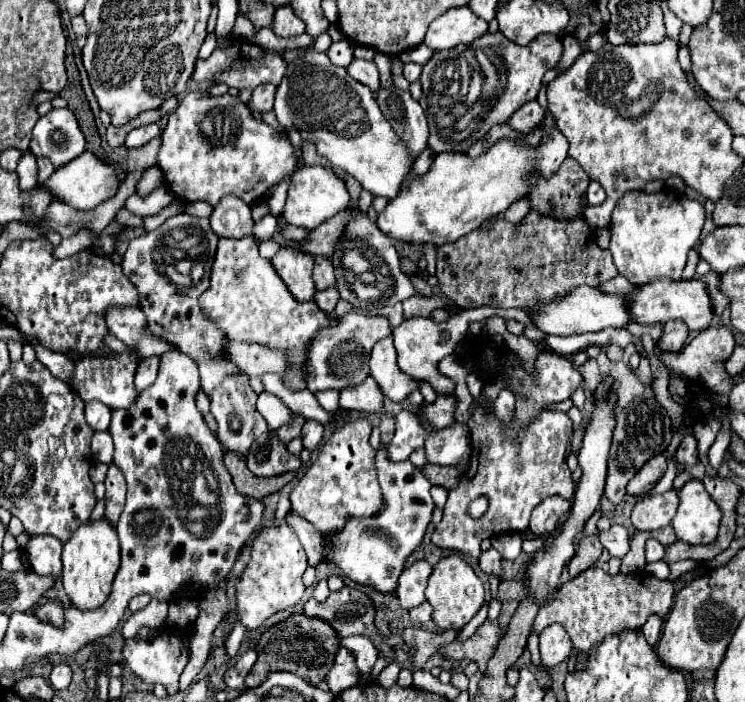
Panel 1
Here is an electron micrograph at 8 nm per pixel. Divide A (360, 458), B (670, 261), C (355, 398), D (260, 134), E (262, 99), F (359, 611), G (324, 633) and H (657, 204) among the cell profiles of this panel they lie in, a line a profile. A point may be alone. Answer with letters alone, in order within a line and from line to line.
A
B H
C
D
E
F
G

